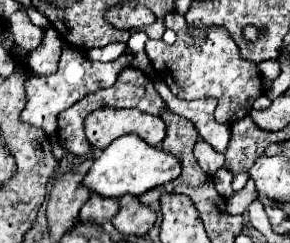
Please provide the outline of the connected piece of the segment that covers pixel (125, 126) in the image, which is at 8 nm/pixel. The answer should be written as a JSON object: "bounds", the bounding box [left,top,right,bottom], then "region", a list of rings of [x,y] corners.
{"bounds":[84,107,166,151],"region":[[[106,107],[86,117],[84,131],[88,143],[100,151],[104,151],[114,139],[128,133],[138,135],[152,147],[158,147],[166,135],[166,127],[160,117],[142,113],[138,109],[110,111]]]}

